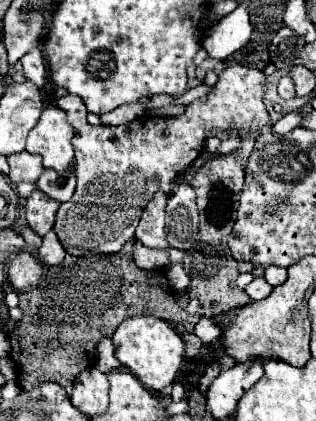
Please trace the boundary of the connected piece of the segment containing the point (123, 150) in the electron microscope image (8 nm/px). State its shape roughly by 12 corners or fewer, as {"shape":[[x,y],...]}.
{"shape":[[234,63],[192,119],[90,125],[80,97],[68,253],[118,253],[212,131],[262,129],[266,73]]}

